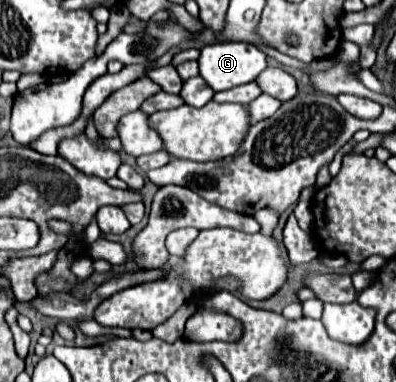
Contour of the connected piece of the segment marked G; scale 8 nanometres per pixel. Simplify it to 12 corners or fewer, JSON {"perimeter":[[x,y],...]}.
{"perimeter":[[251,43],[201,49],[199,75],[215,91],[251,83],[267,55]]}

